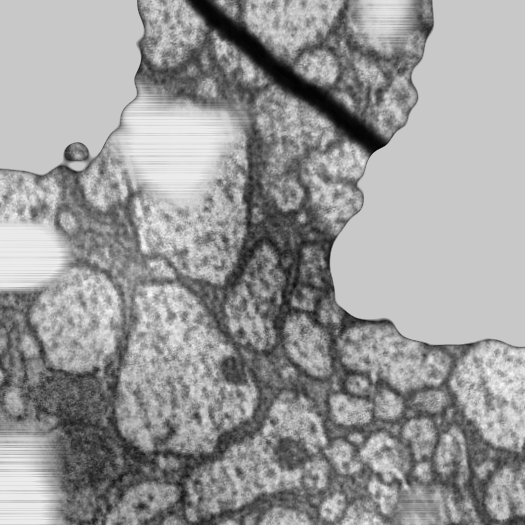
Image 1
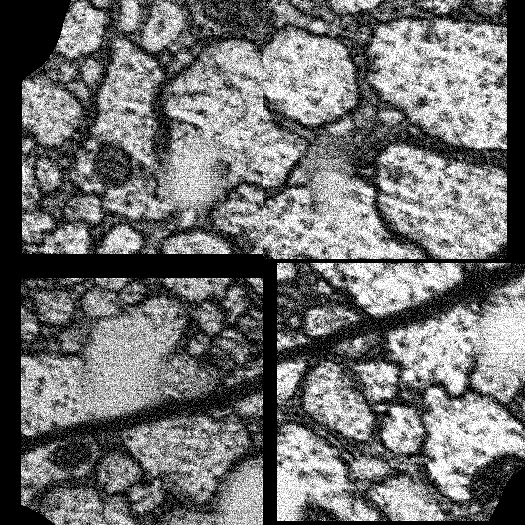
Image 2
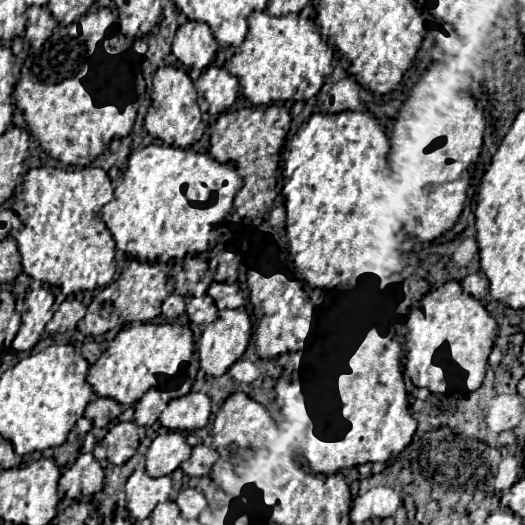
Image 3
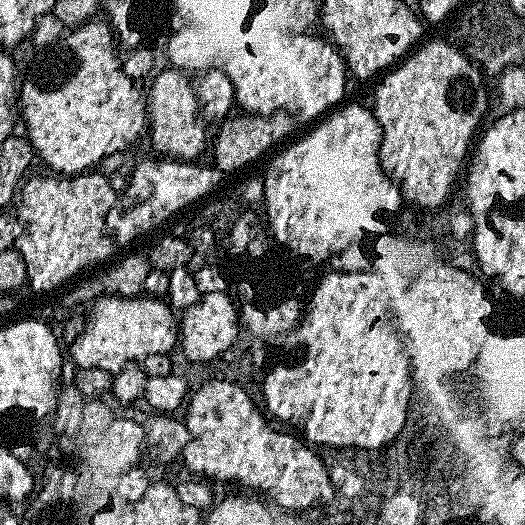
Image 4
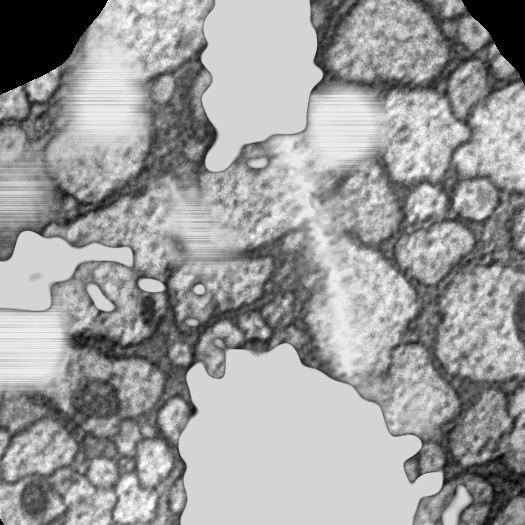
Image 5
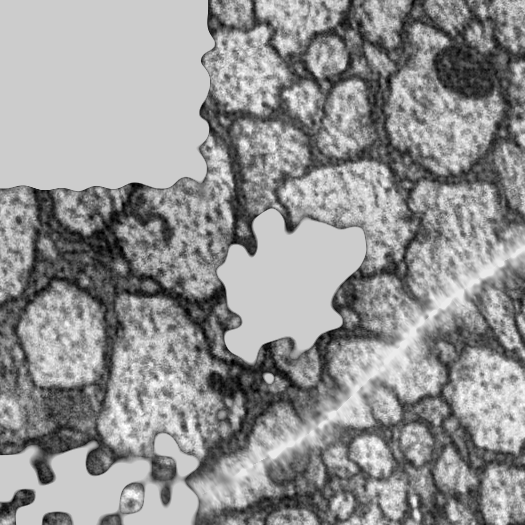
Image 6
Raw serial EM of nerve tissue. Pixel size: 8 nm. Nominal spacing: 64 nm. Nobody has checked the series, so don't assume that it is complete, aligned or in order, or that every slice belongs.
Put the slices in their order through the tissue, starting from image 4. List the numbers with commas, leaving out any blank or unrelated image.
4, 1, 2, 6, 3, 5

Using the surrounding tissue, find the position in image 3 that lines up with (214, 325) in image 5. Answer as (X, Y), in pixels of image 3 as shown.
(248, 328)

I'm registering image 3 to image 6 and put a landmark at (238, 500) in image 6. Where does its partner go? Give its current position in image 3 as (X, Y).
(289, 514)

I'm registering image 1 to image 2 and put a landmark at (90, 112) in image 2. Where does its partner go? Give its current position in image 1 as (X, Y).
(262, 503)

